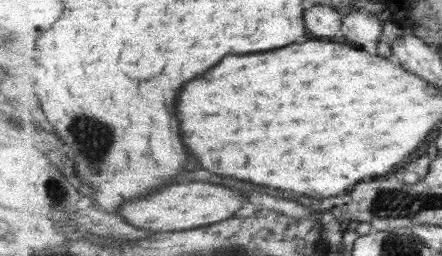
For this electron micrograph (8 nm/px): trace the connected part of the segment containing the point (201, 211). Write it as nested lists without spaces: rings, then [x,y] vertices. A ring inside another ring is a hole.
[[[179,183],[159,189],[159,193],[128,201],[118,211],[127,223],[155,232],[180,232],[213,225],[233,215],[245,205],[241,191],[213,183]]]

